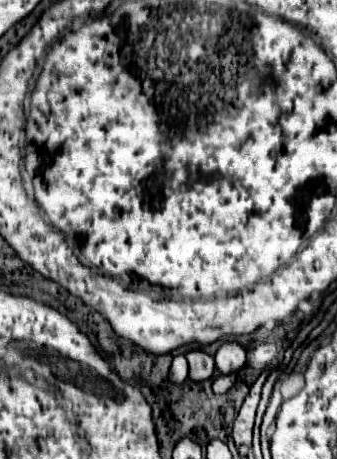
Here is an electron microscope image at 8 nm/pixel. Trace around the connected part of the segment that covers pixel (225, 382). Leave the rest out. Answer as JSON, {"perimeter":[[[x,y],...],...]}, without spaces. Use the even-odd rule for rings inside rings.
{"perimeter":[[[220,374],[218,378],[214,378],[214,384],[212,384],[214,394],[226,394],[232,388],[234,380],[236,380],[236,374],[226,374],[226,376]]]}

